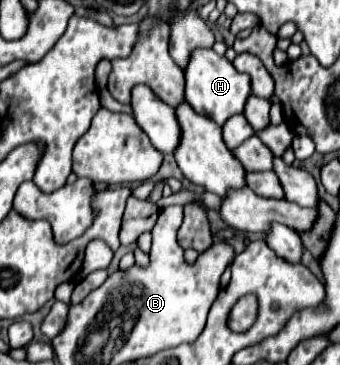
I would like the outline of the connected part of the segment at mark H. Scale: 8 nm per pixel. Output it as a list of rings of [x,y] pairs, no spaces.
[[[196,49],[192,53],[186,67],[186,103],[198,115],[204,109],[204,113],[222,127],[230,117],[234,117],[234,113],[242,113],[246,107],[246,97],[250,95],[250,77],[238,73],[226,57],[218,57],[212,49]]]

